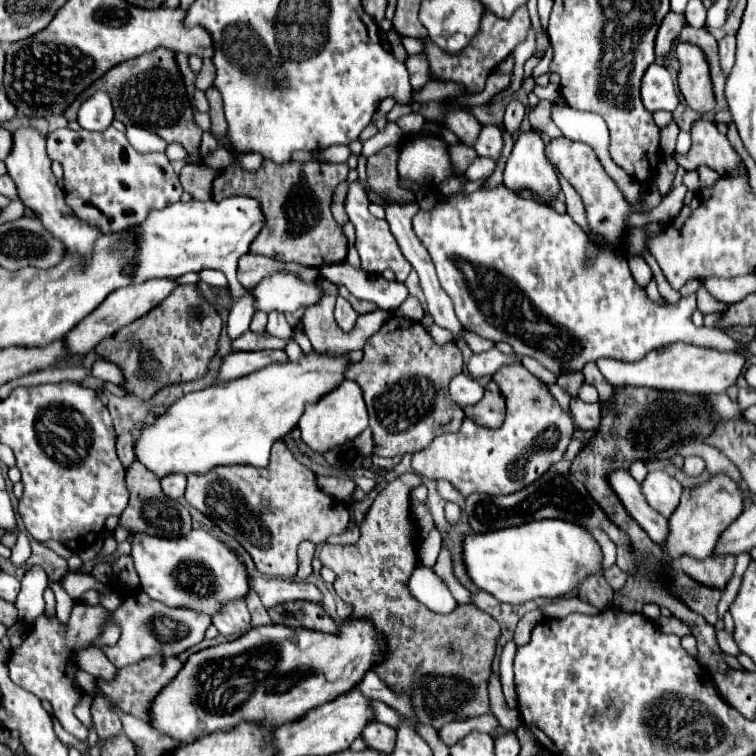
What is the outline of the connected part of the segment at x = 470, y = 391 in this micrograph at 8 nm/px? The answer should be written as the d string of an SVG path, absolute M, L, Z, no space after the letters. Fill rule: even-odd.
M461 372L451 380L449 394L463 408L463 406L475 404L483 398L483 386L473 376L469 376L467 372Z

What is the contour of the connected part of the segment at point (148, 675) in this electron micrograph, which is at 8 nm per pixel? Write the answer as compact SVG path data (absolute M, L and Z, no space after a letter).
M151 656L151 658L145 658L145 660L137 662L137 664L121 668L119 674L117 674L117 678L111 684L99 682L99 686L105 692L105 696L109 696L123 712L133 714L133 716L145 720L151 698L179 672L181 666L183 666L181 660L175 658L175 656Z

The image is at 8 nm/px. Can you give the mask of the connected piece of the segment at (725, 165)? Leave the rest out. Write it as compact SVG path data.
M697 120L691 128L693 144L687 154L675 154L675 160L685 170L695 170L699 164L707 164L719 176L743 176L747 168L741 156L733 150L727 136L721 134L711 120Z

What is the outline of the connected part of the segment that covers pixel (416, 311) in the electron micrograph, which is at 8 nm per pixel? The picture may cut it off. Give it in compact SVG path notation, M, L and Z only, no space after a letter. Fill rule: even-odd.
M409 296L401 306L399 310L395 312L395 316L405 316L405 318L411 318L415 322L419 322L423 318L423 306L421 302L415 298L415 296Z

